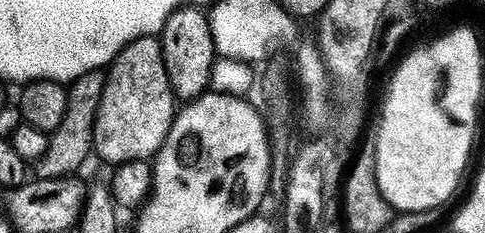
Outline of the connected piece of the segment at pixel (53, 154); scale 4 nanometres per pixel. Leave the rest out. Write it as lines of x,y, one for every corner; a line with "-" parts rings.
94,70
70,83
67,95
69,108
65,112
65,120
61,120
61,128
50,135
48,151
37,162
38,177
43,180
63,179
78,175
88,165
87,157
92,157
95,145
95,121
101,108
101,100
105,92
107,74
103,70

